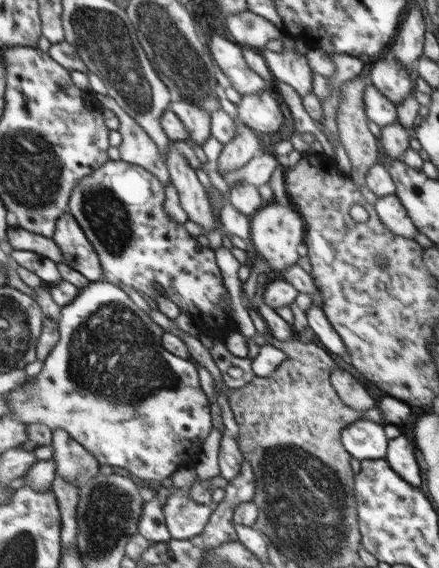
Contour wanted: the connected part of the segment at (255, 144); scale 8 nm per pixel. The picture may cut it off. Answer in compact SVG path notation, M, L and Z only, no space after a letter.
M218 100L218 103L220 108L235 120L238 129L238 134L223 145L219 154L218 172L224 177L224 173L243 167L253 156L262 152L262 142L257 138L255 130L239 119L233 103L228 100Z

